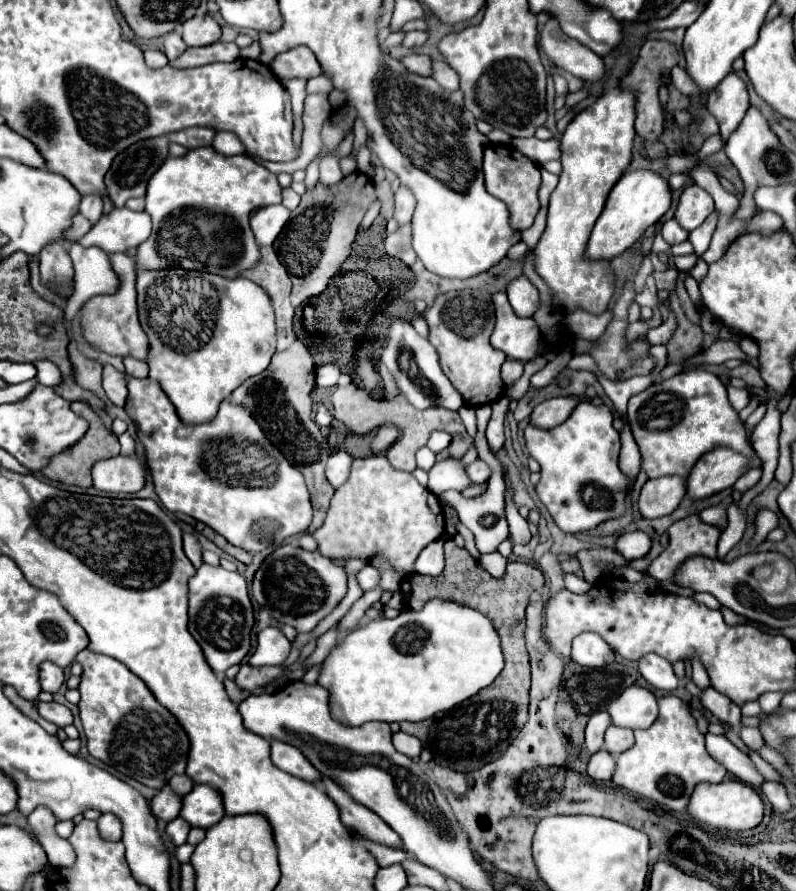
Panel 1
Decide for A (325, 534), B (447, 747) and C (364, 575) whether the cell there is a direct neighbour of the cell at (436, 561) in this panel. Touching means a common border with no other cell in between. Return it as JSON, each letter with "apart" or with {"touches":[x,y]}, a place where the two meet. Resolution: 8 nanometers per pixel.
{"A":{"touches":[422,549]},"B":{"touches":[443,567]},"C":"apart"}

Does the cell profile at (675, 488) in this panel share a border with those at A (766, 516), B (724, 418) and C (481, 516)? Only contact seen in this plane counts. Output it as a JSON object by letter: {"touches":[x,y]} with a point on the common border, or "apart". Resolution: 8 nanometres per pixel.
{"A":"apart","B":{"touches":[669,475]},"C":"apart"}

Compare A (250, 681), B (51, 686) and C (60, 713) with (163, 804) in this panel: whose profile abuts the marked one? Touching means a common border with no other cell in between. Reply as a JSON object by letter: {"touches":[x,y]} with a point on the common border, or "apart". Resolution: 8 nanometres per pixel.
{"A":"apart","B":"apart","C":"apart"}

